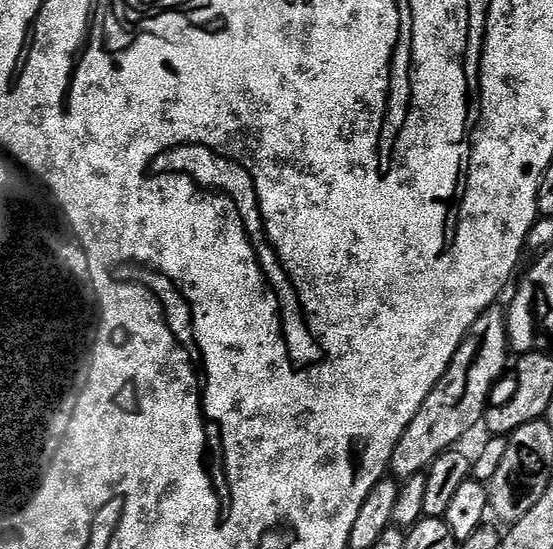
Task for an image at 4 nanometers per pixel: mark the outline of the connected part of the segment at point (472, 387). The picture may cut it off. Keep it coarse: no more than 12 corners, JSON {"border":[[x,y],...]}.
{"border":[[507,318],[473,322],[401,434],[392,477],[420,475],[489,407]]}

